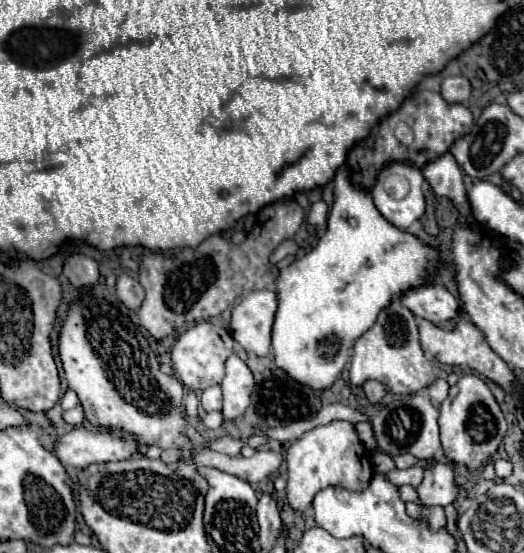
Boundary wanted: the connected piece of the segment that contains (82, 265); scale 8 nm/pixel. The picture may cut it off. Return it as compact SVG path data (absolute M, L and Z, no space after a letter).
M72 253L66 263L64 263L64 275L70 279L70 283L76 289L82 287L96 287L100 273L98 273L98 265L96 261L80 255L80 253Z

